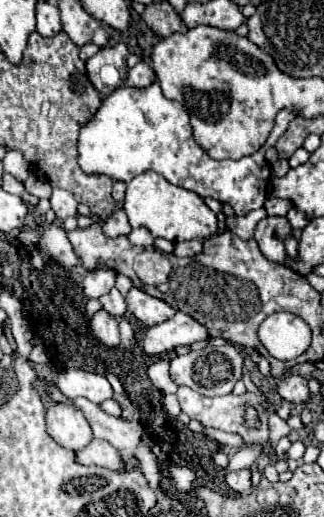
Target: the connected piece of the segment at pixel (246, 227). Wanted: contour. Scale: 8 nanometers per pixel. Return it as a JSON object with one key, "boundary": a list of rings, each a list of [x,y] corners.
{"boundary":[[[257,209],[257,211],[251,211],[249,215],[245,217],[227,217],[225,219],[225,225],[229,231],[233,231],[237,237],[241,239],[251,239],[253,237],[253,231],[255,231],[255,225],[265,217],[265,209]]]}

